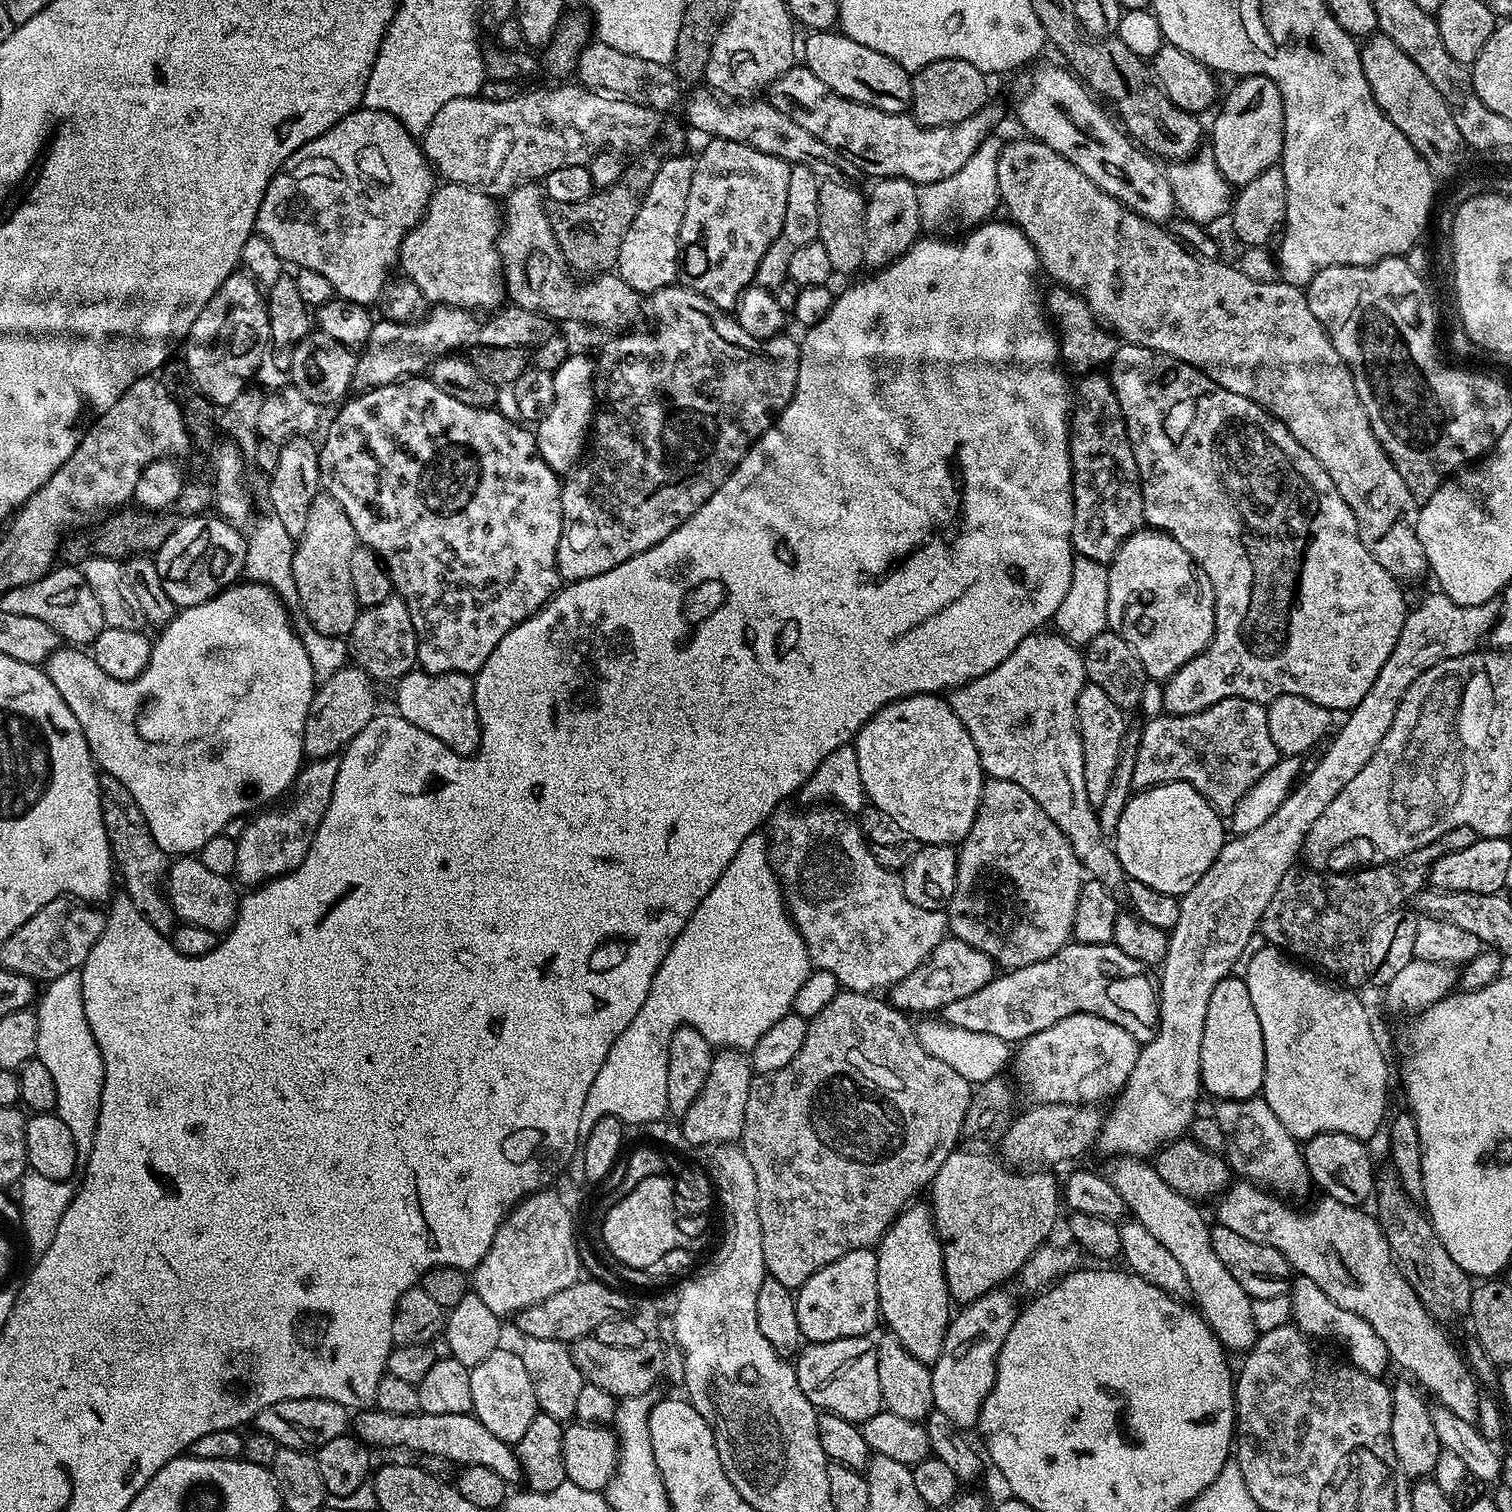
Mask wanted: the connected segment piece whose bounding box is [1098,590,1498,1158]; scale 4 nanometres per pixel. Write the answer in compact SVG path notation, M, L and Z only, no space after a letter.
M1433 591L1433 596L1428 596L1417 608L1413 607L1404 619L1402 634L1398 634L1398 642L1394 650L1390 650L1390 658L1386 658L1386 666L1374 678L1374 686L1370 686L1370 694L1358 702L1358 706L1347 713L1344 725L1335 729L1334 735L1327 741L1328 749L1324 757L1316 764L1316 769L1305 775L1288 793L1288 797L1258 826L1258 830L1250 830L1250 834L1236 836L1225 843L1224 848L1214 858L1210 870L1194 882L1194 886L1184 896L1179 897L1180 909L1178 910L1178 922L1168 932L1168 949L1166 958L1158 972L1158 995L1160 997L1160 1025L1149 1044L1141 1047L1138 1054L1138 1062L1134 1062L1134 1070L1130 1074L1128 1083L1124 1085L1115 1103L1112 1113L1103 1117L1098 1148L1104 1152L1113 1152L1113 1157L1134 1156L1137 1158L1152 1158L1172 1140L1179 1140L1191 1129L1193 1120L1198 1115L1196 1103L1202 1097L1202 1085L1200 1083L1200 1055L1202 1054L1202 1030L1206 1026L1206 1006L1210 1006L1210 994L1214 994L1214 986L1233 975L1238 958L1242 950L1246 950L1246 942L1256 933L1260 927L1260 919L1270 906L1270 898L1274 898L1274 890L1284 881L1284 877L1293 871L1292 863L1296 855L1301 855L1304 841L1308 831L1314 826L1314 822L1338 798L1342 786L1374 758L1374 750L1378 750L1378 742L1386 738L1386 730L1390 730L1390 722L1394 722L1394 714L1398 714L1398 706L1410 690L1410 686L1430 666L1434 666L1439 660L1465 656L1468 652L1477 651L1480 639L1491 633L1492 625L1495 624L1498 608L1495 603L1482 604L1480 606L1458 606L1443 592Z

